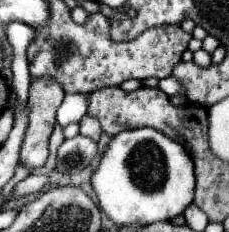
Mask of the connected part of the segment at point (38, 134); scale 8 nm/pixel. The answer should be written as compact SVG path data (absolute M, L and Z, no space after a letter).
M31 78L29 128L21 146L21 162L29 168L39 168L47 162L47 144L55 128L55 110L63 102L63 94L61 84L53 82L53 78Z

